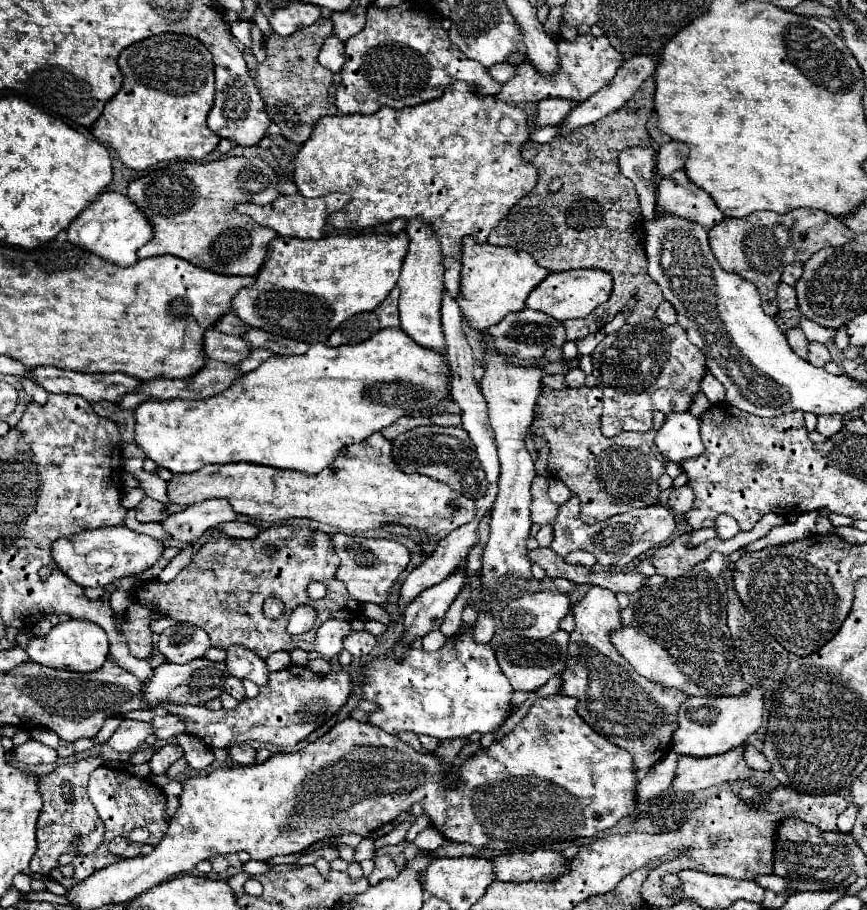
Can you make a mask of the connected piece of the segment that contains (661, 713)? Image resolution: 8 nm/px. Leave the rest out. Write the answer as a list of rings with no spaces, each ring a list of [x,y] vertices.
[[[591,587],[585,597],[575,603],[573,617],[577,627],[569,639],[569,657],[561,673],[559,693],[579,699],[579,717],[589,723],[595,733],[629,751],[635,757],[637,769],[653,767],[671,749],[671,735],[679,725],[677,711],[687,699],[687,693],[643,679],[613,647],[611,633],[623,627],[615,593]]]

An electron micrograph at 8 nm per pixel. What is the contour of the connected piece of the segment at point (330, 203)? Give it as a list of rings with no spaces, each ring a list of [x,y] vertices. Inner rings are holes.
[[[329,193],[325,197],[317,199],[307,199],[303,195],[281,195],[275,203],[271,205],[253,205],[253,203],[243,203],[237,205],[237,211],[241,215],[249,215],[255,219],[259,225],[265,225],[273,231],[277,231],[281,237],[303,237],[303,239],[321,239],[323,237],[323,227],[327,223],[327,217],[331,213],[341,211],[351,197],[347,193]]]

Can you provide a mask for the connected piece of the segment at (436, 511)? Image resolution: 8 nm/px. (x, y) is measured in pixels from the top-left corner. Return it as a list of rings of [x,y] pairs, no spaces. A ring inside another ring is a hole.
[[[381,433],[367,437],[363,443],[345,447],[333,465],[319,475],[303,475],[299,471],[283,471],[251,463],[207,465],[195,473],[175,475],[167,483],[167,493],[177,505],[227,499],[239,515],[269,523],[305,517],[335,525],[349,533],[375,531],[383,525],[403,525],[411,529],[407,539],[417,545],[431,539],[439,543],[453,529],[475,517],[475,501],[431,477],[405,475],[399,471],[391,457],[391,443]]]

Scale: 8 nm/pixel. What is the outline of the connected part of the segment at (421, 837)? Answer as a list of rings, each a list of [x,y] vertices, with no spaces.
[[[427,827],[427,829],[423,829],[423,831],[415,837],[413,843],[415,843],[419,849],[435,851],[435,849],[439,849],[439,847],[443,845],[443,835],[439,835],[439,831],[435,831],[433,827]]]

